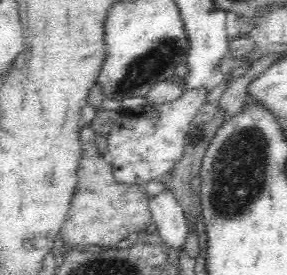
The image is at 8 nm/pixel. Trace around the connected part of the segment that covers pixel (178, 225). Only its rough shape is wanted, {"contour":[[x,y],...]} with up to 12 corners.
{"contour":[[165,187],[148,208],[163,241],[184,248],[188,225],[183,206]]}

